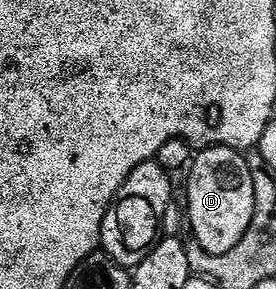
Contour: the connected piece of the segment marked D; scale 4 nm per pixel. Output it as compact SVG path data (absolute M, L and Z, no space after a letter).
M208 146L194 155L187 176L185 216L192 222L195 240L205 252L225 255L237 248L253 220L253 176L247 158L238 150L230 150L228 146Z

